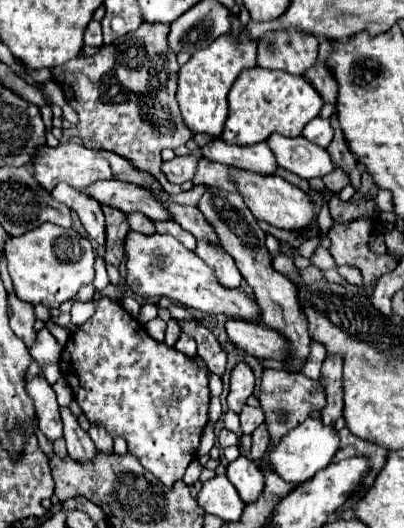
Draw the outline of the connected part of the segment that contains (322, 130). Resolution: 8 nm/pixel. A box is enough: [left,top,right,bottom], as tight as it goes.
[302,116,334,148]

